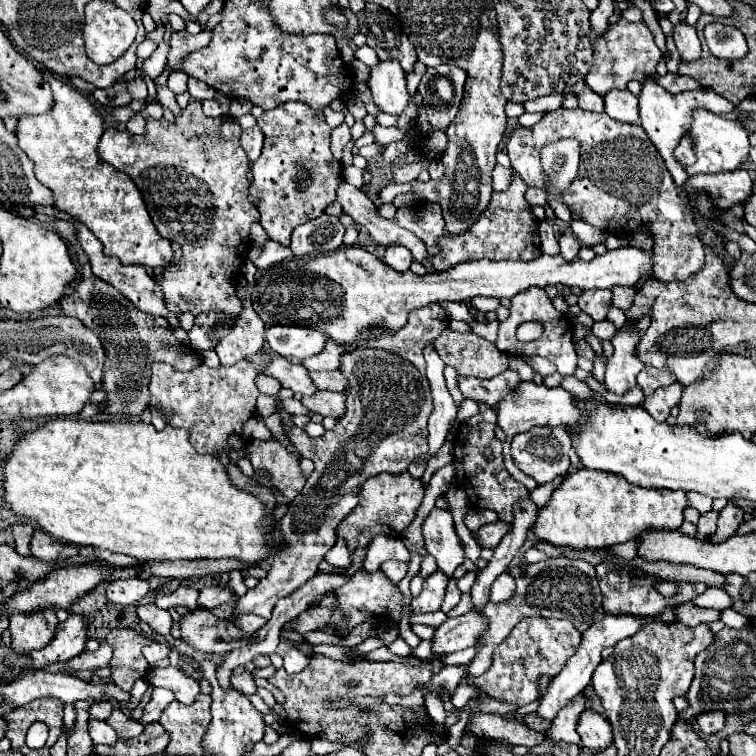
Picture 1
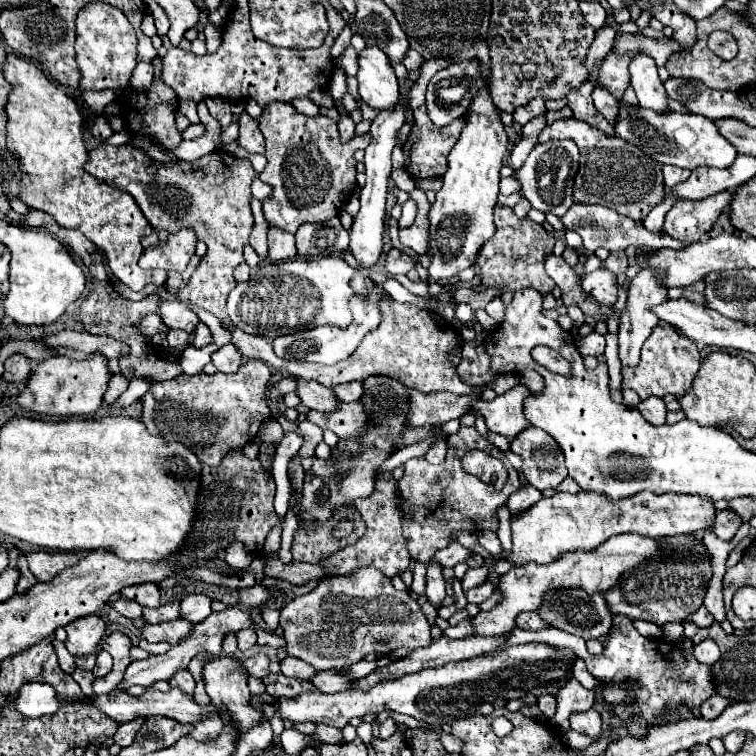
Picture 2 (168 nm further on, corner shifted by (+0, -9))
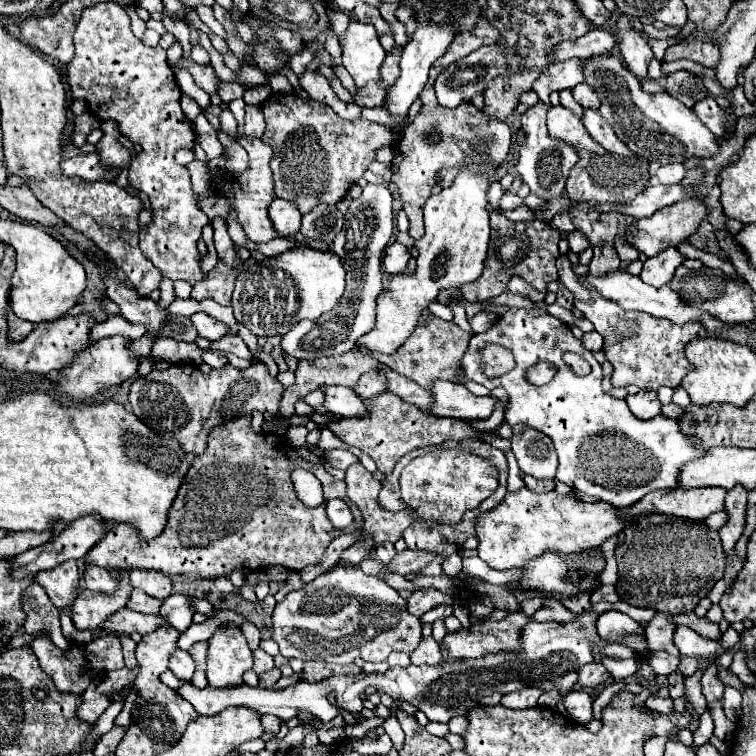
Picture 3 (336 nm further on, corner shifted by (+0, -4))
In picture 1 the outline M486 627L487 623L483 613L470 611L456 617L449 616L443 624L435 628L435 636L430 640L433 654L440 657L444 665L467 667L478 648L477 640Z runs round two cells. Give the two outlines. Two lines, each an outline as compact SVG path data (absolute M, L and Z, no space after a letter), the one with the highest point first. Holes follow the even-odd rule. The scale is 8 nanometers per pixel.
M470 611L456 617L449 616L435 628L435 636L430 640L433 654L442 657L476 646L486 627L483 613Z
M472 646L462 651L449 653L440 657L440 661L443 662L444 665L463 666L465 668L468 666L468 662L474 658L477 648L478 646Z

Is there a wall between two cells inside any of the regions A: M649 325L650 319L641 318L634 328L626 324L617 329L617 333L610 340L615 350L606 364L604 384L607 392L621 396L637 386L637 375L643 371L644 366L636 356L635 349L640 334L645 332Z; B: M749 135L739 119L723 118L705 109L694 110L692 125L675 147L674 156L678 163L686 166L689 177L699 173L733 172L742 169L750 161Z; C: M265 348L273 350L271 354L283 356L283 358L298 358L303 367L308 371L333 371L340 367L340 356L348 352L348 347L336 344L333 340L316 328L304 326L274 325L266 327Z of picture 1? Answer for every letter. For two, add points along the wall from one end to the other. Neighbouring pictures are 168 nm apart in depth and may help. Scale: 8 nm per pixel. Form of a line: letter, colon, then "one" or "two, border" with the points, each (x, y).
A: one
B: two, border (687, 133), (692, 137), (695, 160), (686, 167)
C: two, border (329, 339), (319, 353), (301, 360)

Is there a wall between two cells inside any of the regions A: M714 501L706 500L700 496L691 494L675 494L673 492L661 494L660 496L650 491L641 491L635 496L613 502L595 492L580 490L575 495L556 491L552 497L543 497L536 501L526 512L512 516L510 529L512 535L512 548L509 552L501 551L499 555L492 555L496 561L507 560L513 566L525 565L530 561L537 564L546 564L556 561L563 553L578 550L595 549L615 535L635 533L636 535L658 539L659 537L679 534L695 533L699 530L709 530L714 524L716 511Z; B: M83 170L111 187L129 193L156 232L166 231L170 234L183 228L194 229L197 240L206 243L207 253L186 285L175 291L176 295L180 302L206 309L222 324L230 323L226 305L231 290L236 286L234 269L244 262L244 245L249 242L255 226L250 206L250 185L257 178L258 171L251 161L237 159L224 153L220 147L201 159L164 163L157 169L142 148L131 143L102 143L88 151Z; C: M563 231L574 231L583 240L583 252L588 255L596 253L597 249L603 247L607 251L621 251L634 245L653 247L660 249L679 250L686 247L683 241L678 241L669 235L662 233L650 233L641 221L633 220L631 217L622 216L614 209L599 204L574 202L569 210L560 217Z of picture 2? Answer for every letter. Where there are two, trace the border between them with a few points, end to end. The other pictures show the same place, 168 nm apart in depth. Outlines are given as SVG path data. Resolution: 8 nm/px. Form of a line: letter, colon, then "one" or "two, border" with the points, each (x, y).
A: one
B: one
C: one

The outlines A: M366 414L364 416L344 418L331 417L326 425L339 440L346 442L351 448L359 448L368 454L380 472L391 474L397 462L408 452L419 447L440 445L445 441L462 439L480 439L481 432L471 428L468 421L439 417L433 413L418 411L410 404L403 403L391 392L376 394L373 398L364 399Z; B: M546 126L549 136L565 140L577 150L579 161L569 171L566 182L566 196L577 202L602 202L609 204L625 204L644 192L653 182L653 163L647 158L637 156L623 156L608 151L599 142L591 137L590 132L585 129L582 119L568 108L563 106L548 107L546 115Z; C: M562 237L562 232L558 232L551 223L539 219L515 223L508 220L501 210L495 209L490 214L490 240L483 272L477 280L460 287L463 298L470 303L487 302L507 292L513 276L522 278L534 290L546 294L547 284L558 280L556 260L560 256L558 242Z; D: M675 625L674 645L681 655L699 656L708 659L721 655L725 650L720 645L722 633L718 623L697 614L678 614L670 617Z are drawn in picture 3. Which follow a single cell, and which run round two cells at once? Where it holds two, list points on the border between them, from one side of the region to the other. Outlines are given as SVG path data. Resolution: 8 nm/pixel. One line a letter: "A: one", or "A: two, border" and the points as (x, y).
A: one
B: one
C: one
D: two, border (676, 627), (678, 625), (685, 625), (691, 627), (705, 638), (718, 641)

